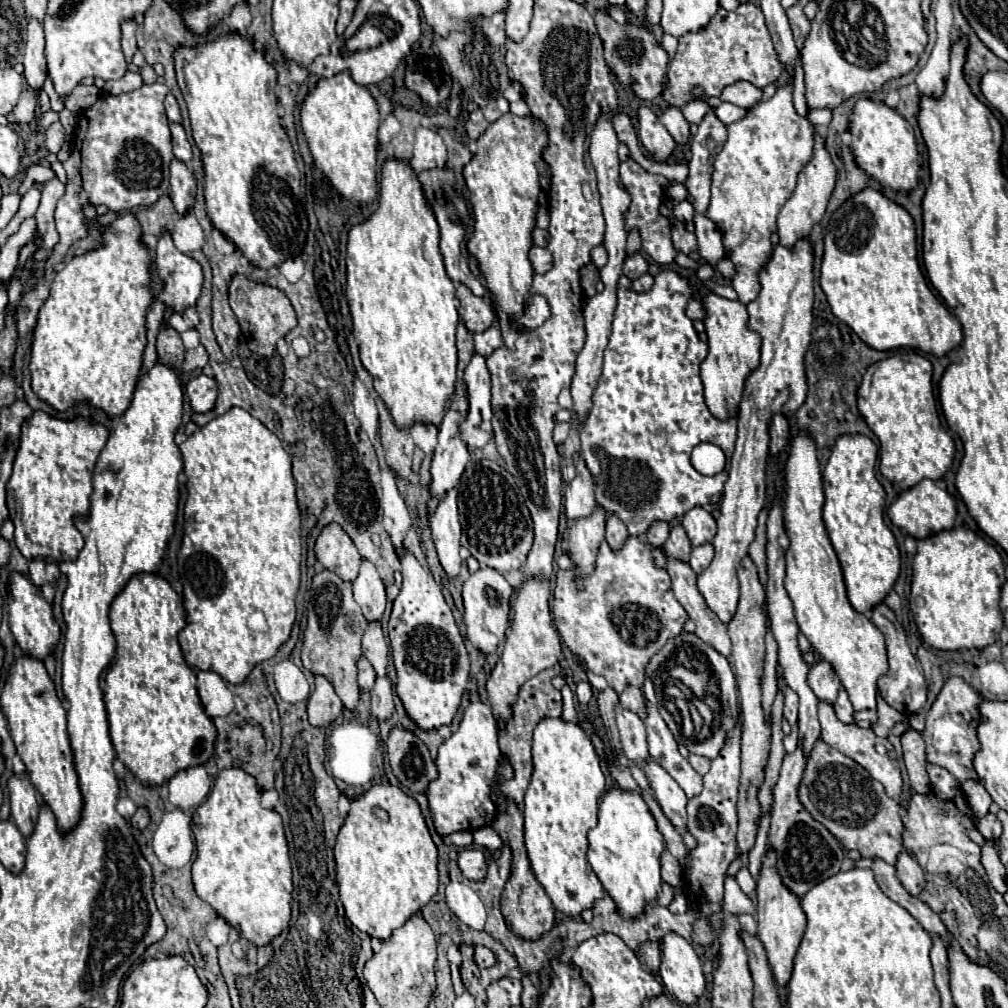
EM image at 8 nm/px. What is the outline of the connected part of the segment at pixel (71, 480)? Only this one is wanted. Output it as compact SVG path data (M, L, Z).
M37 409L29 419L23 421L13 473L7 483L7 507L9 507L9 519L15 525L15 545L25 559L53 557L59 561L73 561L77 553L83 549L85 541L79 529L75 527L75 521L77 517L87 515L89 511L95 463L107 439L109 439L109 429L103 423L97 423L89 417L57 419Z

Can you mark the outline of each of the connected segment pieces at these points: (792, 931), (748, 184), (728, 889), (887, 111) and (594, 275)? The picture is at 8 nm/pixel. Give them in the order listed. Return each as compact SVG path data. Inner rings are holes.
M767 849L761 865L761 875L757 879L757 935L765 945L769 965L773 971L773 979L779 987L785 987L791 971L793 971L793 957L797 953L797 945L805 931L805 913L801 909L801 899L785 887L779 871L777 871L777 855L773 849Z
M791 85L779 87L769 101L751 107L741 121L731 123L727 127L729 137L715 159L711 203L705 217L721 231L725 249L733 249L731 261L737 269L733 289L743 305L751 303L759 293L757 271L773 253L769 237L777 231L777 215L793 195L799 173L813 159L815 125L795 113L791 89Z
M725 875L725 899L723 899L725 913L751 913L755 915L753 901L739 889L733 875Z
M859 99L853 107L853 117L849 123L849 131L853 135L851 151L855 155L857 165L881 181L883 185L897 191L911 191L917 187L919 173L919 153L913 135L913 127L905 121L897 109L887 107L885 103L873 99Z
M587 263L583 269L581 269L581 287L585 289L585 293L589 297L593 297L597 291L595 291L595 285L599 281L599 269L593 265L593 263Z

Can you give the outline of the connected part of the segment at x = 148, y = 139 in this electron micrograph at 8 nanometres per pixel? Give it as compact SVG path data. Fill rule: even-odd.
M153 83L153 85L141 85L135 91L123 93L123 95L109 95L103 93L99 101L85 111L77 115L77 133L75 133L75 147L69 155L69 159L63 163L67 171L67 191L59 199L57 209L55 209L55 225L59 231L59 243L55 245L53 253L45 261L45 269L51 269L55 263L61 263L65 257L67 247L87 235L85 227L85 215L83 215L83 205L93 203L93 205L107 205L113 211L131 211L139 205L151 205L155 203L161 195L169 191L169 163L173 159L171 151L171 133L169 133L169 121L165 115L163 99L167 95L167 87L163 83Z

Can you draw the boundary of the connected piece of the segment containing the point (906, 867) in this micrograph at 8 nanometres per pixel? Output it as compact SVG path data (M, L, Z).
M901 853L901 857L895 863L897 867L897 877L901 881L901 885L913 895L919 897L923 887L925 887L925 871L921 869L921 865L909 857L907 853Z

